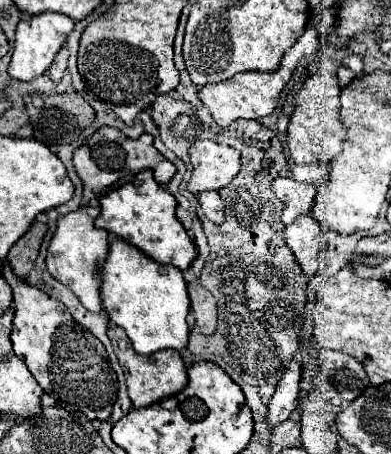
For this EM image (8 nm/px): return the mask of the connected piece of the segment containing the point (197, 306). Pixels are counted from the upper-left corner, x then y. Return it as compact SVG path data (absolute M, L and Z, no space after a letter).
M189 285L189 299L191 299L191 311L195 315L195 321L205 335L213 335L217 329L217 301L211 293L207 293L205 287L191 287Z

